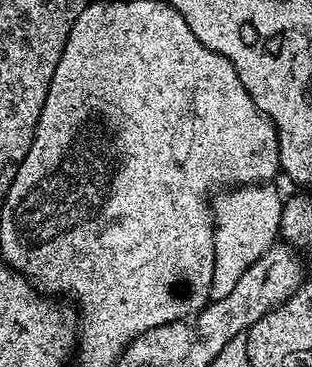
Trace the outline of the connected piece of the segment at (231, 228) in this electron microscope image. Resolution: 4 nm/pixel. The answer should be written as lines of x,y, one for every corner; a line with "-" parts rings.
238,185
233,189
226,189
223,195
213,196
212,214
214,217
214,272
210,286
211,300
227,297
240,277
252,266
256,260
276,243
280,232
280,217
282,216
283,196
278,196
274,185

